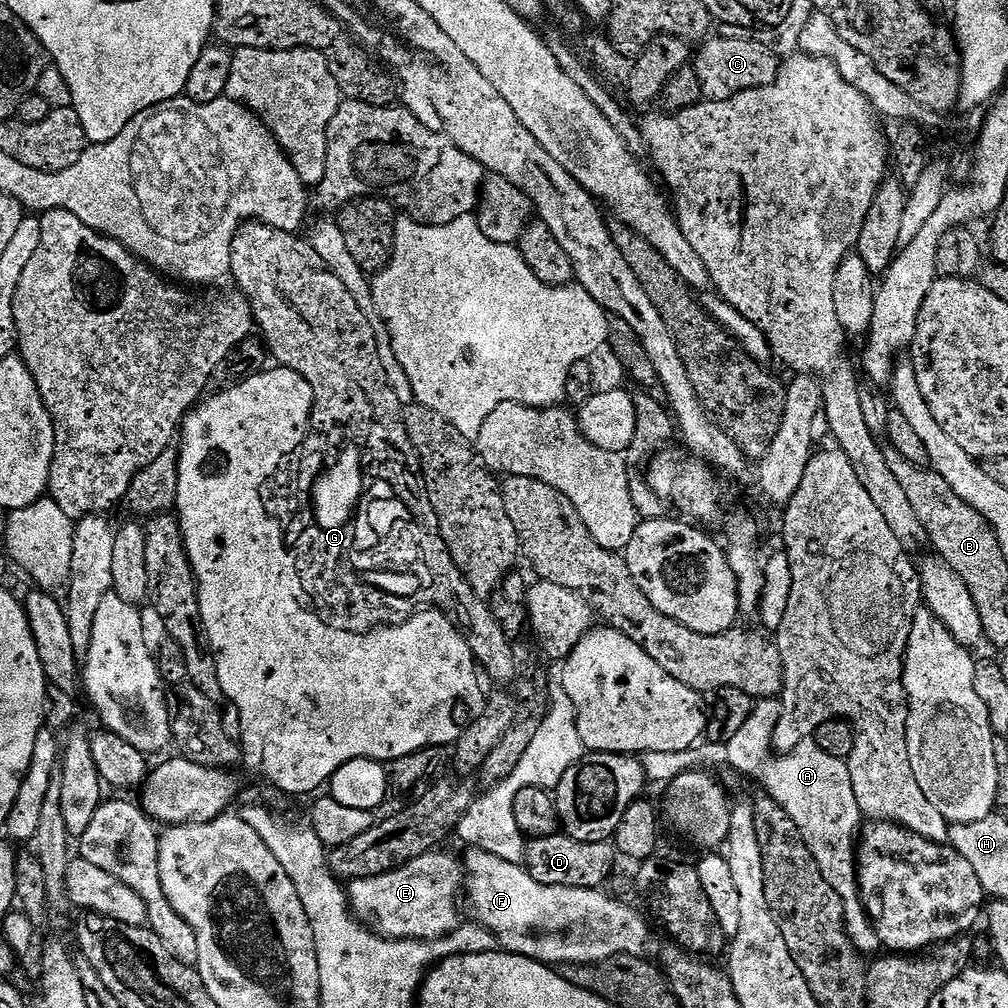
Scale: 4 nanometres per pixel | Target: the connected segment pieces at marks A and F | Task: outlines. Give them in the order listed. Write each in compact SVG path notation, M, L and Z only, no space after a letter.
M753 707L750 718L746 718L746 726L742 726L742 730L738 730L728 743L732 752L731 767L764 779L763 791L776 800L790 818L794 818L794 826L798 826L810 854L814 854L814 862L818 862L822 878L826 878L826 882L834 886L834 894L842 898L844 929L852 944L861 954L879 953L882 945L860 900L860 885L856 879L856 849L862 817L854 798L848 765L838 758L830 758L830 754L826 754L826 750L817 746L812 738L803 740L792 752L777 755L777 760L768 760L770 712L768 716L764 708L767 707Z
M468 848L462 856L464 866L464 875L466 877L466 904L472 907L475 923L480 924L484 928L489 928L494 934L494 938L498 938L500 948L506 952L513 952L515 956L525 956L531 960L536 960L539 964L549 966L559 966L562 964L601 964L604 960L609 960L615 956L644 956L648 948L648 924L635 912L632 908L627 908L624 904L619 904L612 896L607 896L607 891L599 888L571 888L570 886L542 886L542 882L534 882L534 878L530 878L527 868L511 864L500 858L494 858L494 854L486 854L486 850L478 850L477 848Z

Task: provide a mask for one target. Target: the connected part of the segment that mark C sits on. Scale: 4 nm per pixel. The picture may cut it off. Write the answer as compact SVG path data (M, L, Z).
M717 35L705 39L699 48L700 53L694 56L694 67L706 100L734 98L734 94L742 94L742 90L766 86L774 82L781 65L774 53L754 38L722 38Z

